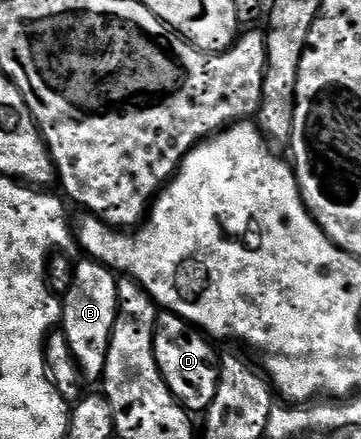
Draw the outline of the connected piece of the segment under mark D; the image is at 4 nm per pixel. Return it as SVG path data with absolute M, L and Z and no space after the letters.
M164 311L156 318L154 359L158 363L158 371L162 371L166 387L170 387L172 394L192 415L203 414L214 399L214 391L218 391L220 378L218 349L211 344L215 345L195 325L184 321L177 313Z

